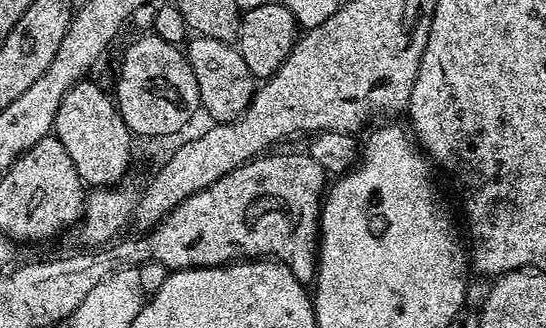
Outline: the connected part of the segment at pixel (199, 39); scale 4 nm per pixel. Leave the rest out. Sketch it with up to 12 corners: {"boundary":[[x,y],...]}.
{"boundary":[[199,34],[187,57],[204,113],[238,118],[255,79],[236,45]]}

